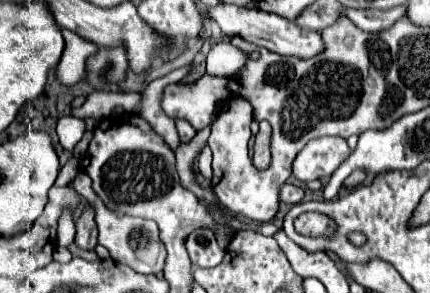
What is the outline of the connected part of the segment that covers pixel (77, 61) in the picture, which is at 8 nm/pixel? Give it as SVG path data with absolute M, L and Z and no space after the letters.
M61 30L61 34L65 38L65 50L63 50L63 56L55 68L55 78L61 86L71 88L87 76L85 62L89 56L95 56L95 52L99 48L97 48L97 44L93 46L91 42L83 40L81 36L77 36L71 30Z

